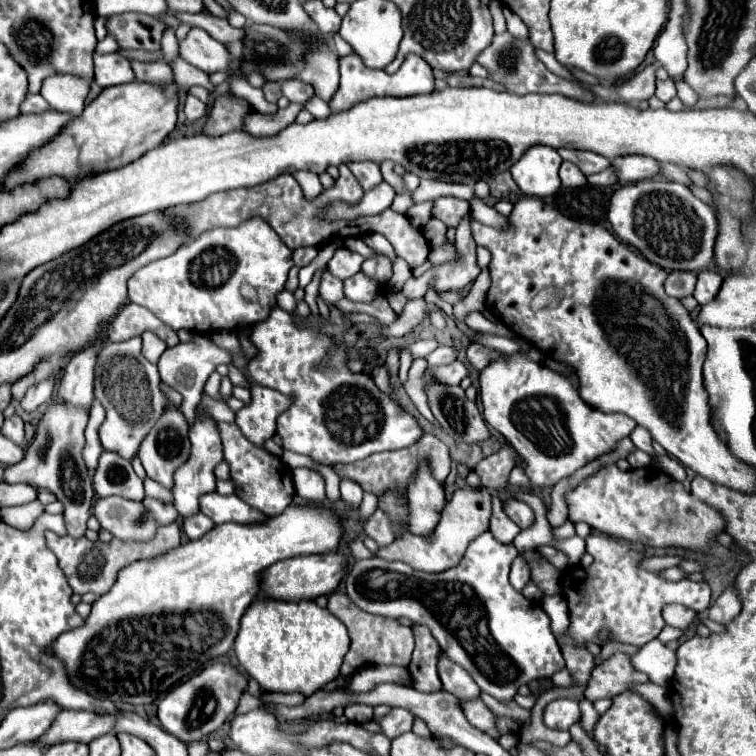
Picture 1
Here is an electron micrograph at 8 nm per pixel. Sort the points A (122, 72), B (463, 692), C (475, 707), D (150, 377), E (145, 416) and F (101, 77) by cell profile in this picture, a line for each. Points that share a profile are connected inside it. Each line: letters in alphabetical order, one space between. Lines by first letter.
A F
B
C
D E

